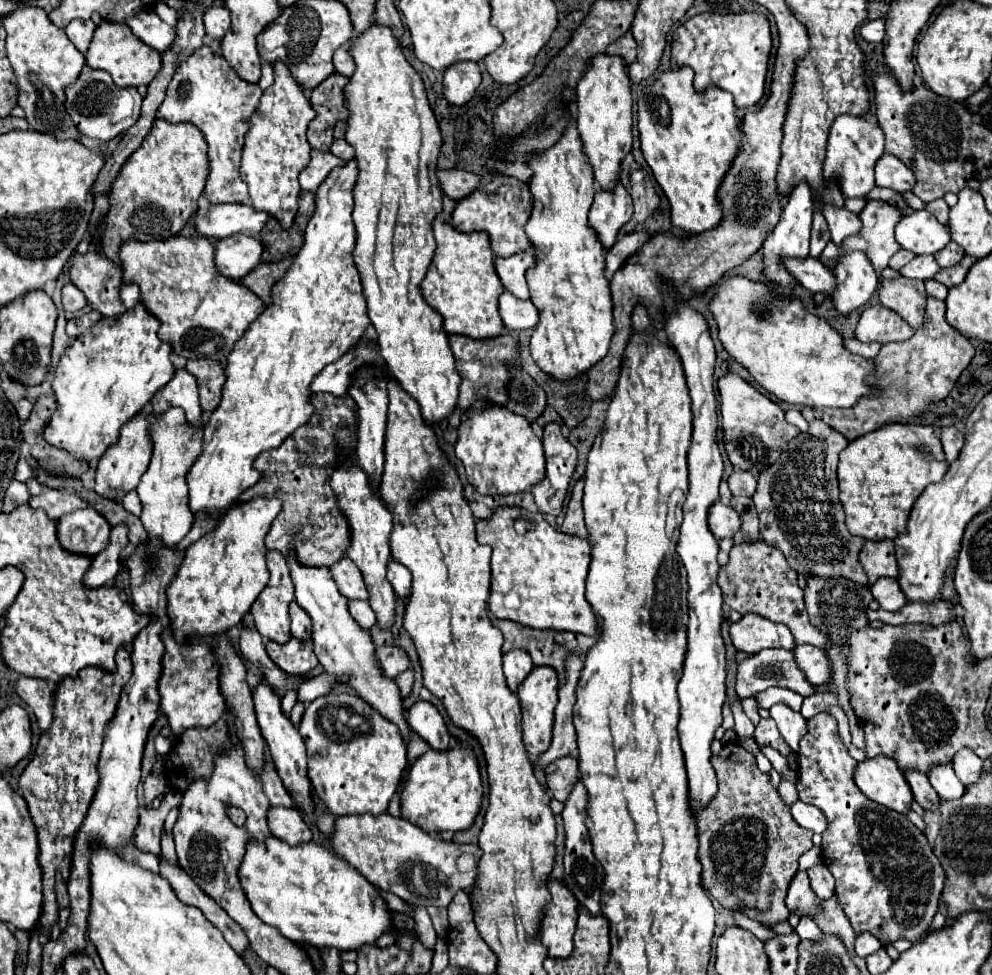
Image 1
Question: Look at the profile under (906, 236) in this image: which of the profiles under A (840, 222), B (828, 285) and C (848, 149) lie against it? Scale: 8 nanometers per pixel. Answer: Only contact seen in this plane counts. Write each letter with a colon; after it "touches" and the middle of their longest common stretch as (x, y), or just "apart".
A: apart
B: apart
C: apart

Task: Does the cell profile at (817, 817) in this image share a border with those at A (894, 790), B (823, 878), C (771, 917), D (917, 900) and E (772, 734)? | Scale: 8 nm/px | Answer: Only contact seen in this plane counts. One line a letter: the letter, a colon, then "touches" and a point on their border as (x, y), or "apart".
A: apart
B: apart
C: touches (797, 822)
D: touches (819, 809)
E: apart

